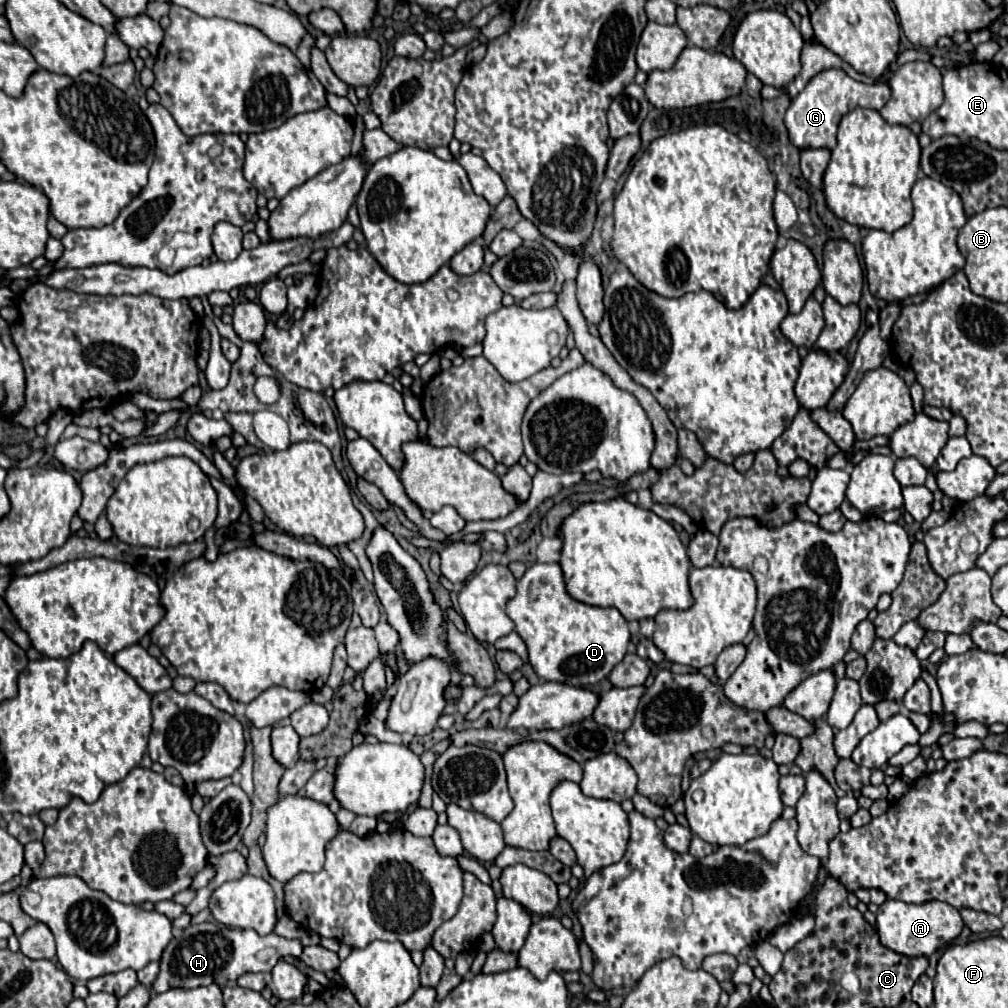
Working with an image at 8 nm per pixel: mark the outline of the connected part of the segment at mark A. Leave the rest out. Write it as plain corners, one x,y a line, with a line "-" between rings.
885,900
877,910
877,934
883,946
905,956
929,956
945,946
963,930
959,910
947,902
931,900
925,904
907,904
903,900

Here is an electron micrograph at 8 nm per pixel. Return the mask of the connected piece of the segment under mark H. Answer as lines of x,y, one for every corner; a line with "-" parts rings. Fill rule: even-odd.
209,922
187,926
181,938
173,938
167,946
167,952
161,956
161,968
151,992
165,992
171,988
199,988
217,984
223,988
229,980
235,980
247,972
271,972
273,966
287,956
299,958
303,952
301,940
287,940
275,932
259,936
255,930
215,926

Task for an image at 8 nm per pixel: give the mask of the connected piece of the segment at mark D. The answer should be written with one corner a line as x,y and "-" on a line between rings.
533,564
517,582
517,594
507,602
507,614
515,622
517,634
523,638
529,650
529,664
535,674
547,682
561,682
575,688
591,686
611,674
611,670
623,660
629,646
627,620
617,608
599,608
573,600
563,582
563,570
559,564

